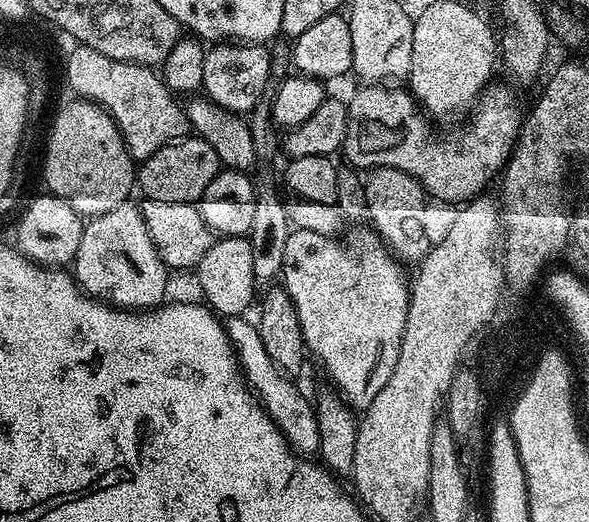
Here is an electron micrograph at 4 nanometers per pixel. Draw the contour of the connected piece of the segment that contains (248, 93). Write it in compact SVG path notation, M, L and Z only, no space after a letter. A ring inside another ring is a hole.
M220 42L209 47L204 54L205 65L202 66L203 95L226 113L251 113L261 103L260 98L272 70L272 56L268 50L263 44L239 42Z

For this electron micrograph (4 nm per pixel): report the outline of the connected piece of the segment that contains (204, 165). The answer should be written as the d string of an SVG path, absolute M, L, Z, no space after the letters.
M185 138L159 148L150 159L143 161L138 168L138 188L147 199L158 202L199 201L200 195L210 186L210 182L221 171L222 163L210 143L199 138Z

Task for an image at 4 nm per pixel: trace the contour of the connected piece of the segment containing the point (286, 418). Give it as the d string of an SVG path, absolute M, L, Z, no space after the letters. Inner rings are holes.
M243 315L229 316L226 320L228 338L236 354L238 367L246 381L247 387L264 405L268 417L276 423L278 430L288 441L288 447L293 452L308 458L320 451L320 427L316 421L316 409L311 399L307 400L293 381L285 376L279 368L270 362L270 354L266 354L266 346L262 346L260 329Z

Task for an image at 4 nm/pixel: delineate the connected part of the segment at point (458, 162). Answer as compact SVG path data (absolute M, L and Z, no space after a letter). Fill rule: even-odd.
M366 84L362 87L347 101L347 130L340 151L343 161L360 172L378 167L398 169L416 179L429 197L456 205L467 203L483 193L488 178L503 169L522 123L522 110L520 112L515 96L506 87L492 84L477 100L472 112L472 126L467 128L466 135L458 134L448 140L431 134L427 117L420 113L415 97L409 91L396 90L394 88L397 87L387 85Z

